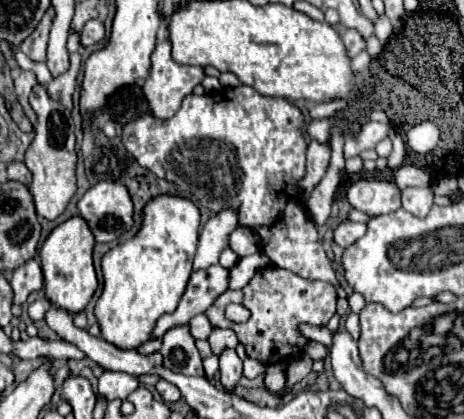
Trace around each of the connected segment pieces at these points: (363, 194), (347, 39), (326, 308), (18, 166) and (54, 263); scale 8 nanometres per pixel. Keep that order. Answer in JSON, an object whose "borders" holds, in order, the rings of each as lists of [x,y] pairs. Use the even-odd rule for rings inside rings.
{"borders":[[[[358,180],[348,188],[346,198],[352,208],[368,214],[370,218],[400,208],[400,190],[394,182],[386,180]]],[[[346,30],[344,32],[344,44],[346,44],[346,48],[348,48],[348,54],[350,56],[356,56],[358,52],[362,52],[364,50],[364,46],[366,46],[366,42],[364,42],[364,38],[360,36],[360,32],[356,32],[356,30]]],[[[268,266],[252,278],[252,282],[242,290],[226,290],[212,308],[206,312],[214,328],[232,328],[238,334],[238,340],[246,346],[246,354],[262,360],[266,364],[286,362],[298,358],[304,350],[306,338],[300,336],[298,324],[308,322],[312,326],[324,326],[336,314],[336,288],[328,282],[314,282],[300,278],[288,270]],[[230,302],[238,302],[250,310],[250,318],[244,324],[226,320],[224,310]]],[[[12,162],[8,166],[8,178],[16,180],[16,182],[22,182],[22,184],[28,186],[32,182],[32,172],[26,168],[24,162]]],[[[72,216],[68,222],[60,224],[50,232],[50,236],[40,248],[40,260],[42,260],[40,264],[44,276],[42,292],[44,298],[52,302],[52,306],[62,308],[70,314],[78,314],[88,306],[90,298],[98,288],[98,278],[92,264],[92,248],[94,248],[94,236],[80,216]]]]}

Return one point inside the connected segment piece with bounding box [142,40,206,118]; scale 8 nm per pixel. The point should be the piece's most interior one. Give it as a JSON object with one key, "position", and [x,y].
{"position":[168,82]}

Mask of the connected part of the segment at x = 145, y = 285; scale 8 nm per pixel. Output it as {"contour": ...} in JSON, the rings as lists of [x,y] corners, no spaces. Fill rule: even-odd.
{"contour":[[[154,196],[142,208],[142,226],[138,234],[102,258],[104,290],[96,302],[94,314],[102,328],[102,338],[110,344],[132,350],[148,342],[156,320],[164,312],[174,312],[188,278],[192,274],[192,258],[198,248],[200,210],[182,196]]]}

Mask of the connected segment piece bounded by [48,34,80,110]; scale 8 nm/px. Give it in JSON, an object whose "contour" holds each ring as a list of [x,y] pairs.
{"contour":[[[70,34],[68,38],[68,50],[70,50],[70,70],[62,76],[58,76],[54,82],[48,84],[48,94],[62,102],[68,110],[72,110],[74,102],[72,102],[72,94],[76,90],[76,76],[78,76],[78,70],[80,70],[80,56],[78,56],[78,50],[80,48],[80,42],[78,42],[78,34]]]}

